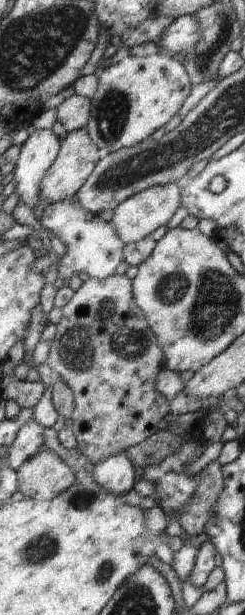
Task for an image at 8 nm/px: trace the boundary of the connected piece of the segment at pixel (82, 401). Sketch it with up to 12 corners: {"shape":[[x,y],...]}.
{"shape":[[90,277],[45,363],[94,466],[167,414],[131,280]]}

